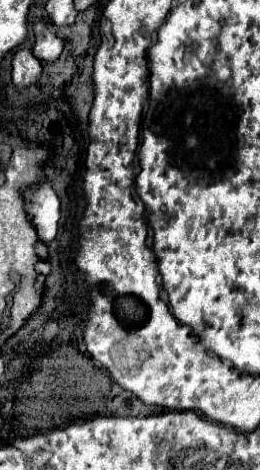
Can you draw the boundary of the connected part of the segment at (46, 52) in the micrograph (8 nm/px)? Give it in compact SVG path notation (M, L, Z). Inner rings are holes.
M36 22L32 30L36 36L36 44L32 48L36 58L40 58L40 62L56 62L64 48L62 38L58 38L54 32L50 32L44 22Z

